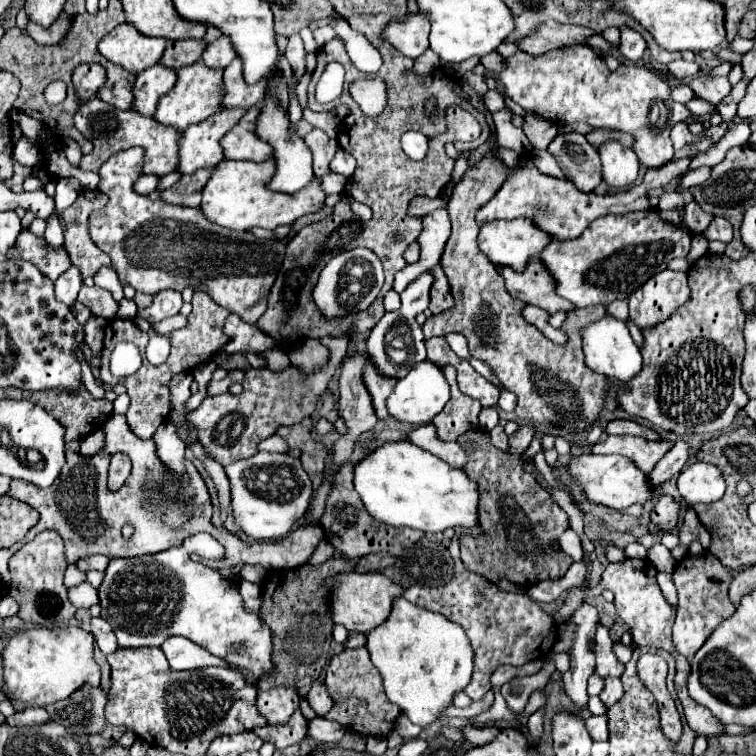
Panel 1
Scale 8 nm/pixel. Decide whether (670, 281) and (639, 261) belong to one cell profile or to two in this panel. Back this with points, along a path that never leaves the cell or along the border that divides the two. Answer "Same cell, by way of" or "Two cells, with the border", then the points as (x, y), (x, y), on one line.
Two cells, with the border (629, 301), (630, 294), (633, 294), (640, 286), (648, 282), (654, 274), (659, 274), (661, 271), (668, 269)

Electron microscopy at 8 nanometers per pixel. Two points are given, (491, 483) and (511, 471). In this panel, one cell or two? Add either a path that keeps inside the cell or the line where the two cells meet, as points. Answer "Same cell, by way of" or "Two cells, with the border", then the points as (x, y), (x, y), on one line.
Same cell, by way of (498, 472)

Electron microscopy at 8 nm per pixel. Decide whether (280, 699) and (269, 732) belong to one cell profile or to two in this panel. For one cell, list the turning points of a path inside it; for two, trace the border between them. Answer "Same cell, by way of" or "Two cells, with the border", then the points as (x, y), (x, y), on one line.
Two cells, with the border (267, 723), (285, 724), (290, 719), (290, 716), (292, 716), (292, 714), (294, 714), (296, 710), (299, 710)

